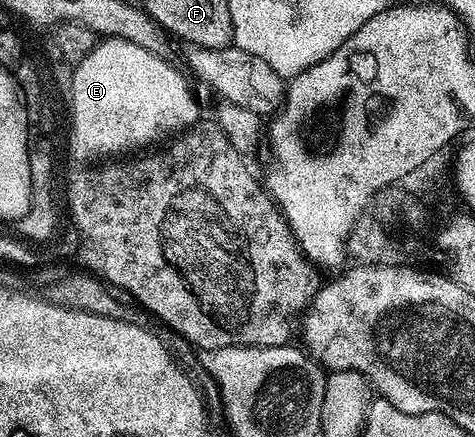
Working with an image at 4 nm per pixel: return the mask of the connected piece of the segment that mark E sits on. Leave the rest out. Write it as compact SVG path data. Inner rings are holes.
M104 39L97 42L86 58L78 64L75 64L74 75L76 77L76 147L78 153L106 153L108 151L125 151L131 152L131 147L140 147L143 143L148 143L151 139L164 139L175 136L192 126L201 118L200 107L192 100L192 91L188 88L188 83L184 80L183 75L174 67L164 60L163 54L147 51L142 49L142 45L134 45L125 39Z

